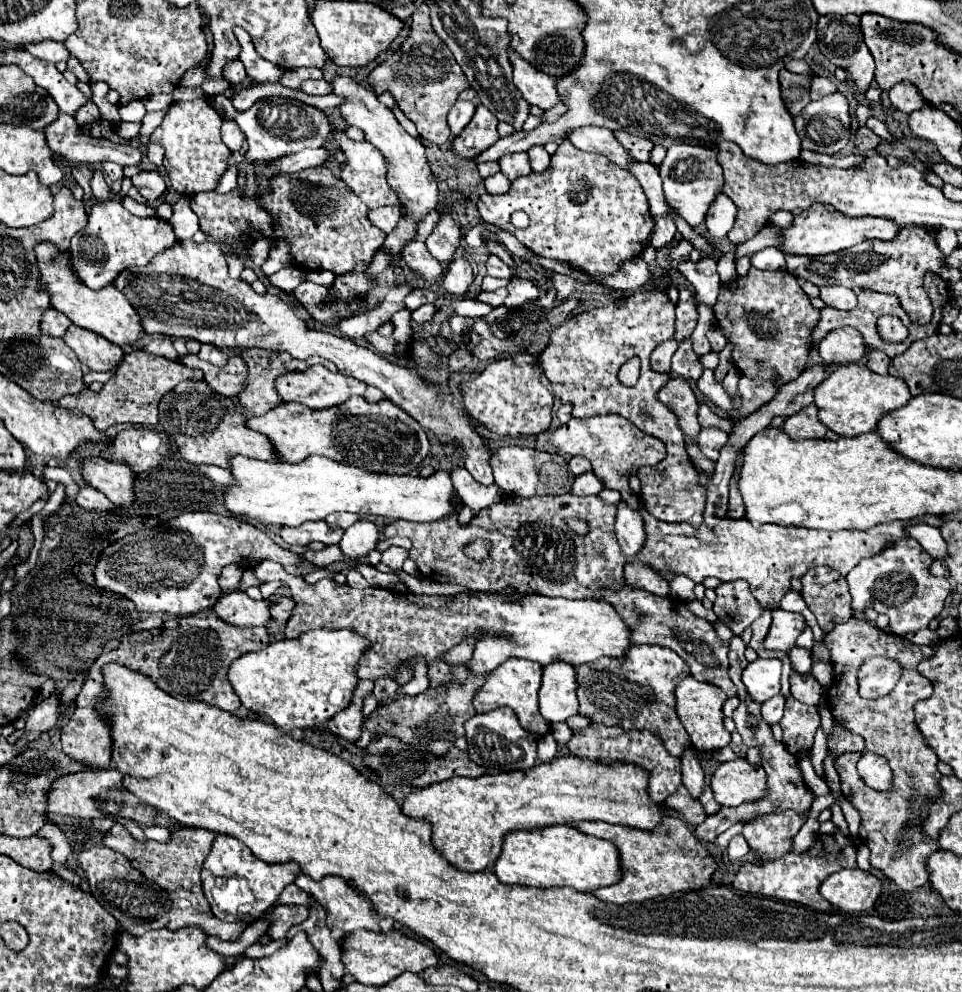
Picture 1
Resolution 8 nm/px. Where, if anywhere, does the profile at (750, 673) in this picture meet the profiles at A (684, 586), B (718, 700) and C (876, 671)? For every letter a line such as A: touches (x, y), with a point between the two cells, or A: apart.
A: apart
B: apart
C: apart

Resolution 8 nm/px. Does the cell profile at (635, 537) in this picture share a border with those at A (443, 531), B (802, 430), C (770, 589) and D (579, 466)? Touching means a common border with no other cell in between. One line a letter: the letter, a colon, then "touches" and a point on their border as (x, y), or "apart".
A: touches (616, 534)
B: apart
C: touches (645, 537)
D: apart

